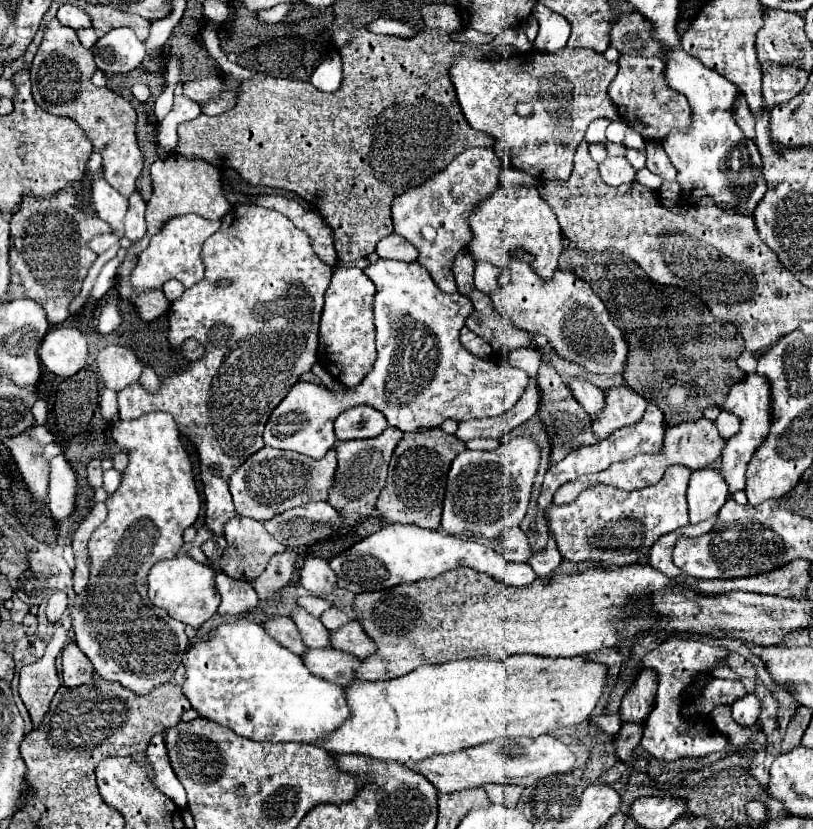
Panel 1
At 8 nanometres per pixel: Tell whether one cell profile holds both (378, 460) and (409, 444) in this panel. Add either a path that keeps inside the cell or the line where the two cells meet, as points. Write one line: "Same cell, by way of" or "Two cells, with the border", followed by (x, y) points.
Two cells, with the border (376, 513), (377, 500), (383, 486), (386, 484), (392, 453), (398, 441), (402, 438), (403, 432)

